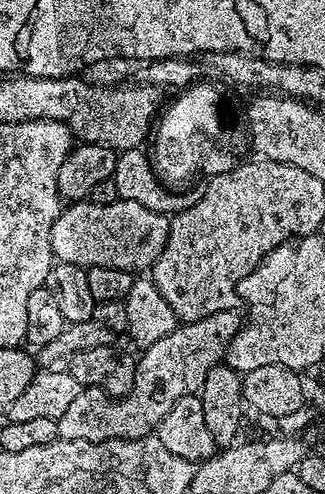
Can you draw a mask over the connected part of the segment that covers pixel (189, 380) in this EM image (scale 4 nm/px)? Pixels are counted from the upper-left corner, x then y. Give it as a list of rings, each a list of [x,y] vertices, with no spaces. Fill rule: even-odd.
[[[234,309],[217,311],[205,319],[180,324],[169,335],[146,346],[135,363],[133,387],[127,397],[113,398],[100,389],[80,388],[77,399],[59,417],[60,441],[128,441],[149,437],[173,410],[178,400],[198,394],[206,375],[226,358],[231,340],[241,328],[240,314]]]

